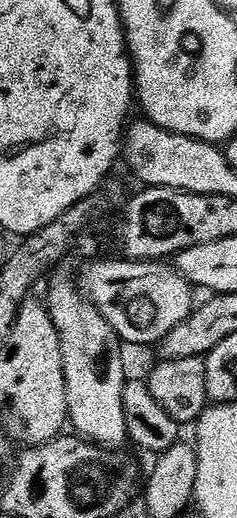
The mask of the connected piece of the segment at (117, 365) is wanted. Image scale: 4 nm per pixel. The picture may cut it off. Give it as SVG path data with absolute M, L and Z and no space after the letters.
M59 279L47 291L45 298L47 312L59 334L59 349L63 372L65 373L65 393L67 394L67 417L70 426L75 426L74 434L78 438L94 443L96 447L112 449L128 442L127 414L123 408L123 355L119 352L121 340L119 334L107 324L93 304L88 301L74 282Z

